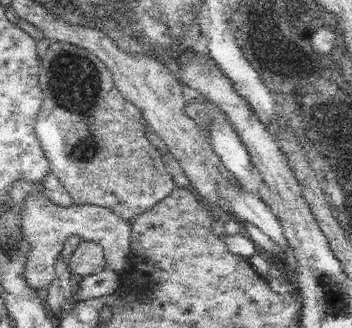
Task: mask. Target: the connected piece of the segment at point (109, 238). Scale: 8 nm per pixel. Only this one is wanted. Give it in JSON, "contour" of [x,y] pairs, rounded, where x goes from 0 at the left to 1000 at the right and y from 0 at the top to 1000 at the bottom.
{"contour":[[[108,558],[111,588],[85,595],[65,613],[60,637],[60,713],[88,744],[71,793],[65,845],[94,884],[136,881],[156,838],[156,793],[179,765],[182,747],[213,720],[230,732],[276,741],[295,762],[295,796],[304,817],[318,817],[338,835],[361,820],[361,784],[369,777],[369,732],[375,723],[375,680],[352,668],[344,652],[318,643],[310,631],[281,625],[205,622],[176,631],[148,619],[122,588],[125,558]]]}

